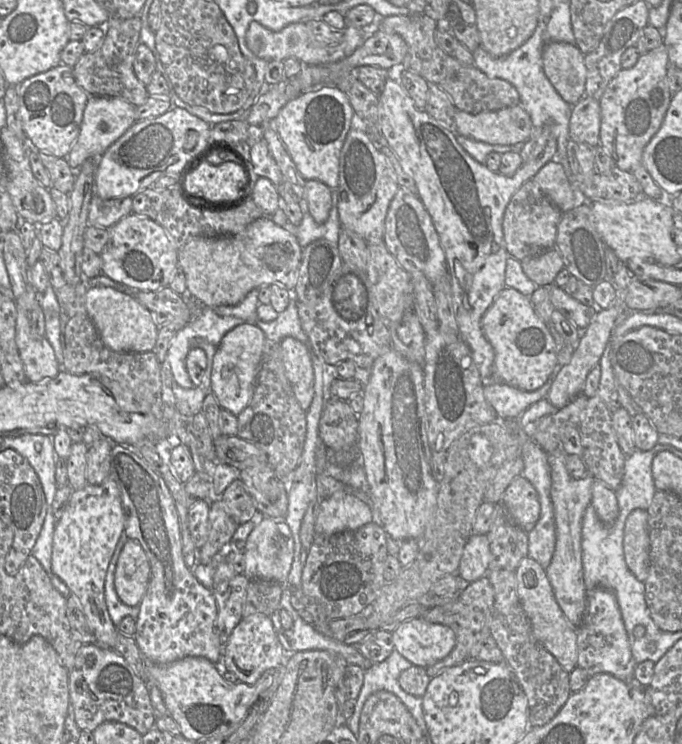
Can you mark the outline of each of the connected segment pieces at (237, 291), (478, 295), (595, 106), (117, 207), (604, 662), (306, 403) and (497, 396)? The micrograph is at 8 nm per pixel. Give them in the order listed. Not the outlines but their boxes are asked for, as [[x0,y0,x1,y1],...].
[[178,216,302,308],[379,76,557,385],[569,96,600,147],[88,195,132,228],[576,587,637,682],[280,337,314,412],[484,365,561,419]]

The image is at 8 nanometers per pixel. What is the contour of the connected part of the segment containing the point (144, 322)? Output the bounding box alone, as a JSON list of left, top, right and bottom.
[86,287,159,353]

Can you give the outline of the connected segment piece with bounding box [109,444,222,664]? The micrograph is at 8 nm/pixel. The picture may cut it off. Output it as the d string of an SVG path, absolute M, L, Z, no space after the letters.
M116 444L110 454L110 475L121 493L125 514L125 533L144 549L150 565L150 579L139 604L134 638L142 655L155 663L168 664L187 656L201 656L216 664L222 658L222 643L216 626L217 604L211 589L204 587L183 559L177 511L172 496L160 474L138 455Z

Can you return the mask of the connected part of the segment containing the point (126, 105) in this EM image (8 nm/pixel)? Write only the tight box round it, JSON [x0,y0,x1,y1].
[65,96,136,170]

